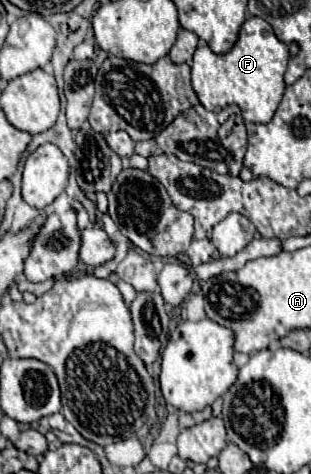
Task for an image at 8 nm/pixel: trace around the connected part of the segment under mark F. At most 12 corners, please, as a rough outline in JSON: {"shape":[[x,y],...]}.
{"shape":[[247,17],[229,53],[199,41],[191,83],[207,111],[267,123],[289,47]]}

